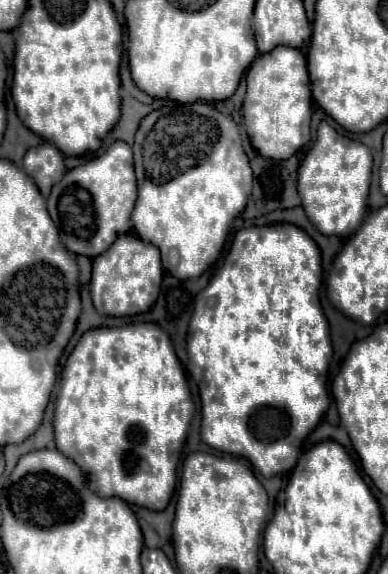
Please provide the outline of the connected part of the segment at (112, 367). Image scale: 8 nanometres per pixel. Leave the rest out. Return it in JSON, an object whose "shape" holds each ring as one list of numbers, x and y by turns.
{"shape":[[139,323,139,325,123,325,120,327,100,327,91,329,83,333,71,355,67,357,67,363,63,367,59,378,59,389,55,400,55,417,53,417,53,427,55,427,55,444,57,449,73,459,81,471,87,475,87,487,97,493,99,497,119,497,131,505,145,507,149,511,163,511,169,503,169,499,175,491,175,481,177,481,177,463,179,463,179,453,183,449,185,437,189,429,189,421,193,415,193,401,187,381,185,381,185,371,183,365,179,363,169,335,157,325,157,323]]}

